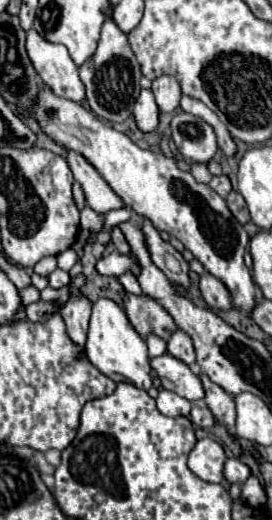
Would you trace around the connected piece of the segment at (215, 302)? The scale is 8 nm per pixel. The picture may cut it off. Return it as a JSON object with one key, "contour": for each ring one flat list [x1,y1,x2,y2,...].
{"contour":[[204,273,200,277,200,291,204,301,212,307,212,309,220,309,220,311,230,311,234,307,230,291,226,289,226,285,222,281,218,281,216,277,212,277,210,273]]}

